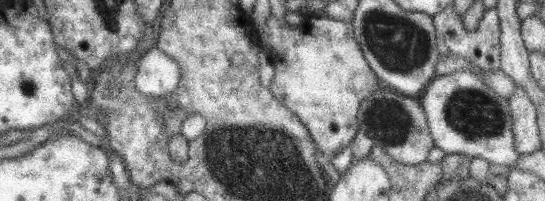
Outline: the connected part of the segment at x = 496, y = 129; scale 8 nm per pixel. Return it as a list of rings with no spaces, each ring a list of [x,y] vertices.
[[[471,70],[436,76],[420,99],[434,146],[446,154],[486,159],[489,164],[510,166],[520,158],[515,149],[514,129],[508,99],[497,95],[481,76]]]

